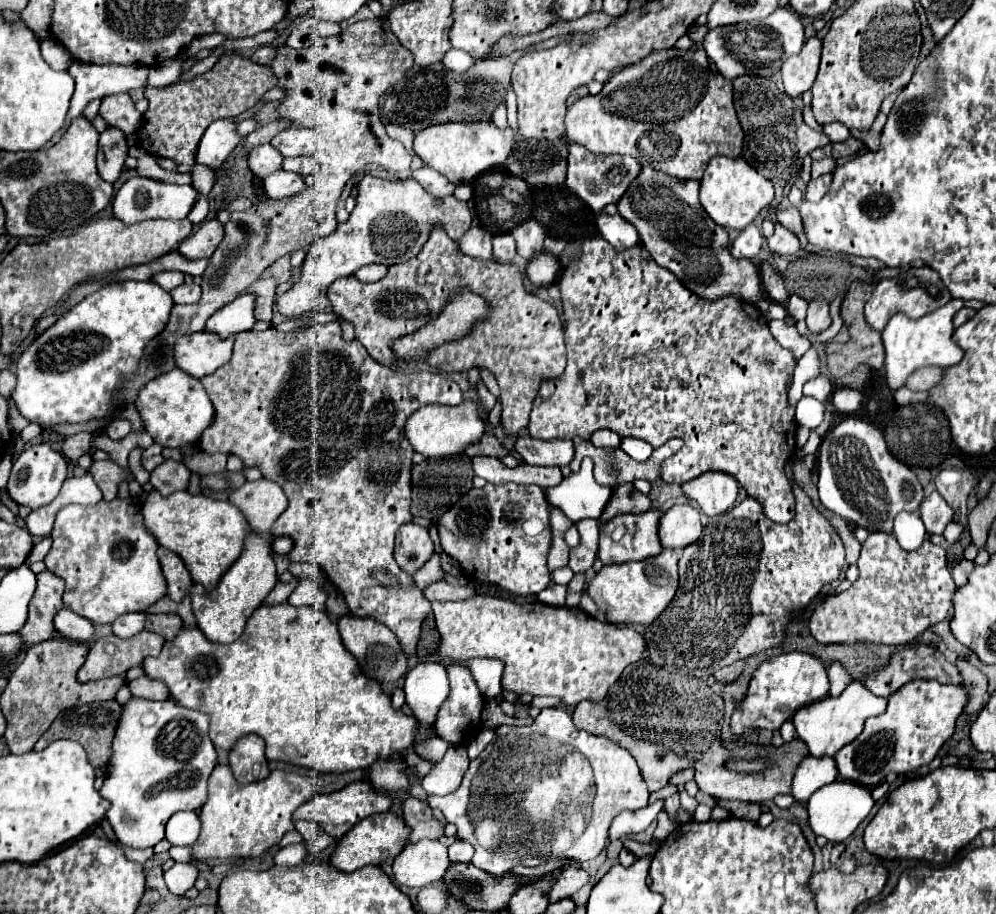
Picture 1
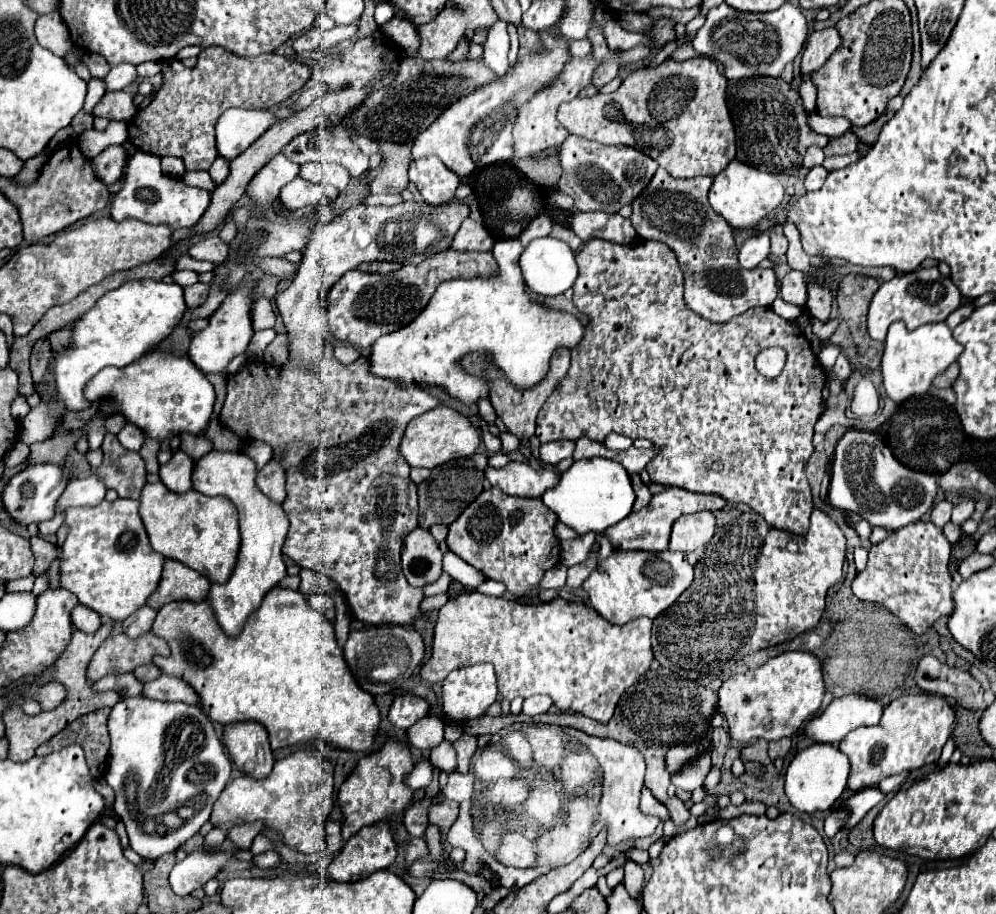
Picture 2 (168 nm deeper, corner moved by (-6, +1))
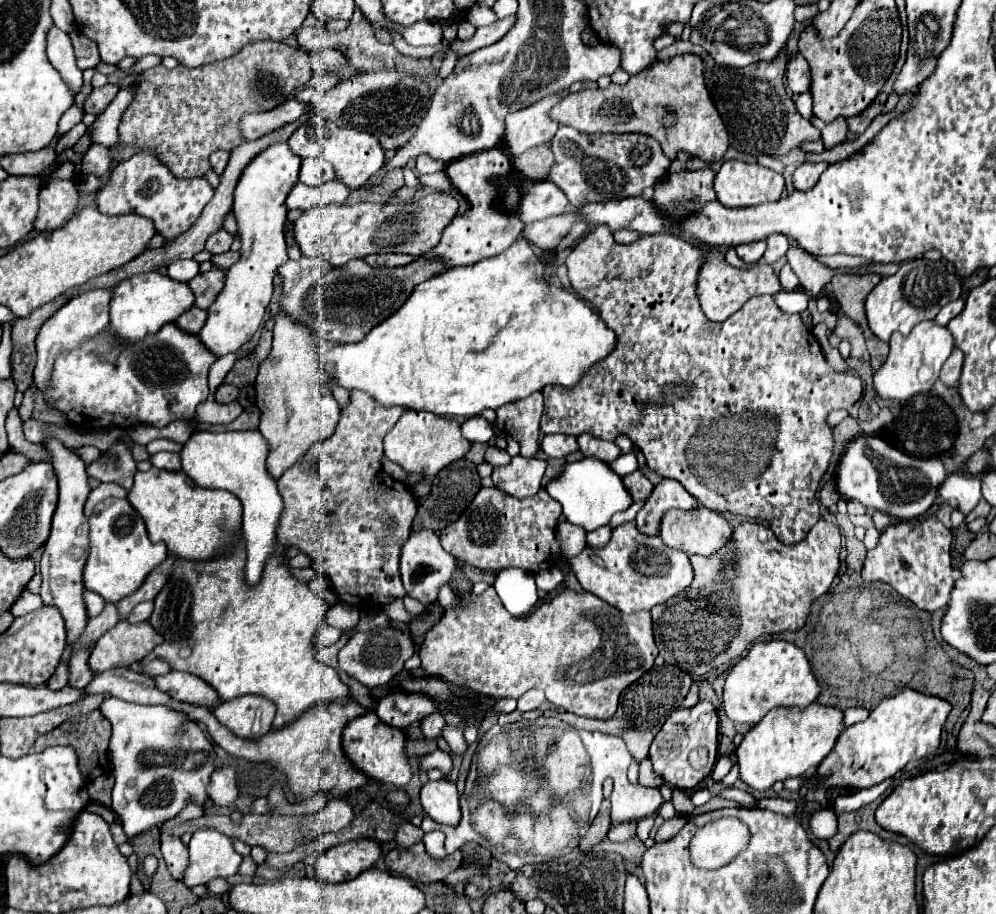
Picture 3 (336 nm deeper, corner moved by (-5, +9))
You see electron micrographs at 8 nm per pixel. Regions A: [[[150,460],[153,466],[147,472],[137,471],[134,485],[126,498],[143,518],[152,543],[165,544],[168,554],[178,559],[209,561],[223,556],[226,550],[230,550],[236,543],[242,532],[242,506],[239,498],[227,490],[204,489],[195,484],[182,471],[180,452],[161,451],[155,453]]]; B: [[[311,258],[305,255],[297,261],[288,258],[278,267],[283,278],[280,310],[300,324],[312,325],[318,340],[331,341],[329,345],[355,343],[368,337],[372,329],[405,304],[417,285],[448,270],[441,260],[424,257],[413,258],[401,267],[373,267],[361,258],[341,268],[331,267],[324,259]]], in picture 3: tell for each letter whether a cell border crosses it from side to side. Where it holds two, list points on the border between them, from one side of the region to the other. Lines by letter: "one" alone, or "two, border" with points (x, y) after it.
A: two, border (153, 466), (169, 471), (181, 470)
B: one

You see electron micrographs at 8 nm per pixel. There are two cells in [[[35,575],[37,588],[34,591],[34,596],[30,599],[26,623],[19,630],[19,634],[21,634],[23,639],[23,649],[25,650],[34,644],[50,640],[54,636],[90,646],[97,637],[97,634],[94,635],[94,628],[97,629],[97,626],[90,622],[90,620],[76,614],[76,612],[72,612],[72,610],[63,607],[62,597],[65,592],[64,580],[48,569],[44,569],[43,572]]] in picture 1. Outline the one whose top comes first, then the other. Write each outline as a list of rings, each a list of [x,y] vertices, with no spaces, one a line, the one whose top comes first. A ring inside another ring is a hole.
[[[48,569],[35,575],[37,588],[30,599],[26,623],[19,630],[24,650],[56,636],[53,618],[63,607],[64,580]]]
[[[62,607],[53,618],[56,636],[69,640],[71,642],[80,642],[91,645],[96,639],[94,628],[96,624],[72,612],[72,610]]]

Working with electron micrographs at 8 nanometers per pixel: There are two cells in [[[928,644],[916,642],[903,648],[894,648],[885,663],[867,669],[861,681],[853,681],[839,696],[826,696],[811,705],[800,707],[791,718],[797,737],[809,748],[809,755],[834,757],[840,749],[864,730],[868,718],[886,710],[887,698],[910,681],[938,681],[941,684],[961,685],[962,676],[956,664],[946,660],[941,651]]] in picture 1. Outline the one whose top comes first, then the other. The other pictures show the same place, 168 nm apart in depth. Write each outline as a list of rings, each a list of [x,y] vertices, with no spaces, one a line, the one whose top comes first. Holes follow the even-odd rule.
[[[917,641],[903,648],[894,648],[893,653],[891,653],[885,663],[873,666],[863,673],[861,683],[869,692],[876,696],[881,696],[881,698],[888,698],[910,681],[938,681],[941,684],[961,685],[963,679],[956,664],[946,660],[941,649],[940,647],[938,649],[932,648],[928,644],[921,644]]]
[[[853,681],[839,696],[826,696],[811,705],[800,707],[791,718],[797,737],[809,748],[809,755],[834,757],[840,749],[864,730],[868,718],[886,710],[887,698],[881,698],[864,688],[861,681]]]

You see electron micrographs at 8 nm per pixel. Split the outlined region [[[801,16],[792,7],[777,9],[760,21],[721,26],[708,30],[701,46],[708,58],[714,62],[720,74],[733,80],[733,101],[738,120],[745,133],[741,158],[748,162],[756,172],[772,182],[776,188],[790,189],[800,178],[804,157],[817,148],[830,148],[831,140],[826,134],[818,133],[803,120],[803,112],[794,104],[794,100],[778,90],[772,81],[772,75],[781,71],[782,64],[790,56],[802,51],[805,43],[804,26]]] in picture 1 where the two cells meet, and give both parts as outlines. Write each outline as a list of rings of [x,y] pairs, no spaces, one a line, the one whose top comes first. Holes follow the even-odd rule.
[[[792,7],[780,8],[760,21],[712,28],[708,30],[701,46],[708,55],[708,58],[714,62],[720,74],[727,79],[734,81],[734,78],[742,77],[745,74],[771,77],[773,74],[781,71],[782,64],[786,62],[790,56],[794,56],[802,51],[805,43],[805,29],[800,20],[801,16],[796,14],[796,12],[792,10]]]
[[[745,74],[734,78],[733,101],[745,133],[741,158],[776,188],[790,189],[800,178],[804,157],[817,148],[830,148],[830,138],[806,125],[802,110],[776,88],[772,77]]]

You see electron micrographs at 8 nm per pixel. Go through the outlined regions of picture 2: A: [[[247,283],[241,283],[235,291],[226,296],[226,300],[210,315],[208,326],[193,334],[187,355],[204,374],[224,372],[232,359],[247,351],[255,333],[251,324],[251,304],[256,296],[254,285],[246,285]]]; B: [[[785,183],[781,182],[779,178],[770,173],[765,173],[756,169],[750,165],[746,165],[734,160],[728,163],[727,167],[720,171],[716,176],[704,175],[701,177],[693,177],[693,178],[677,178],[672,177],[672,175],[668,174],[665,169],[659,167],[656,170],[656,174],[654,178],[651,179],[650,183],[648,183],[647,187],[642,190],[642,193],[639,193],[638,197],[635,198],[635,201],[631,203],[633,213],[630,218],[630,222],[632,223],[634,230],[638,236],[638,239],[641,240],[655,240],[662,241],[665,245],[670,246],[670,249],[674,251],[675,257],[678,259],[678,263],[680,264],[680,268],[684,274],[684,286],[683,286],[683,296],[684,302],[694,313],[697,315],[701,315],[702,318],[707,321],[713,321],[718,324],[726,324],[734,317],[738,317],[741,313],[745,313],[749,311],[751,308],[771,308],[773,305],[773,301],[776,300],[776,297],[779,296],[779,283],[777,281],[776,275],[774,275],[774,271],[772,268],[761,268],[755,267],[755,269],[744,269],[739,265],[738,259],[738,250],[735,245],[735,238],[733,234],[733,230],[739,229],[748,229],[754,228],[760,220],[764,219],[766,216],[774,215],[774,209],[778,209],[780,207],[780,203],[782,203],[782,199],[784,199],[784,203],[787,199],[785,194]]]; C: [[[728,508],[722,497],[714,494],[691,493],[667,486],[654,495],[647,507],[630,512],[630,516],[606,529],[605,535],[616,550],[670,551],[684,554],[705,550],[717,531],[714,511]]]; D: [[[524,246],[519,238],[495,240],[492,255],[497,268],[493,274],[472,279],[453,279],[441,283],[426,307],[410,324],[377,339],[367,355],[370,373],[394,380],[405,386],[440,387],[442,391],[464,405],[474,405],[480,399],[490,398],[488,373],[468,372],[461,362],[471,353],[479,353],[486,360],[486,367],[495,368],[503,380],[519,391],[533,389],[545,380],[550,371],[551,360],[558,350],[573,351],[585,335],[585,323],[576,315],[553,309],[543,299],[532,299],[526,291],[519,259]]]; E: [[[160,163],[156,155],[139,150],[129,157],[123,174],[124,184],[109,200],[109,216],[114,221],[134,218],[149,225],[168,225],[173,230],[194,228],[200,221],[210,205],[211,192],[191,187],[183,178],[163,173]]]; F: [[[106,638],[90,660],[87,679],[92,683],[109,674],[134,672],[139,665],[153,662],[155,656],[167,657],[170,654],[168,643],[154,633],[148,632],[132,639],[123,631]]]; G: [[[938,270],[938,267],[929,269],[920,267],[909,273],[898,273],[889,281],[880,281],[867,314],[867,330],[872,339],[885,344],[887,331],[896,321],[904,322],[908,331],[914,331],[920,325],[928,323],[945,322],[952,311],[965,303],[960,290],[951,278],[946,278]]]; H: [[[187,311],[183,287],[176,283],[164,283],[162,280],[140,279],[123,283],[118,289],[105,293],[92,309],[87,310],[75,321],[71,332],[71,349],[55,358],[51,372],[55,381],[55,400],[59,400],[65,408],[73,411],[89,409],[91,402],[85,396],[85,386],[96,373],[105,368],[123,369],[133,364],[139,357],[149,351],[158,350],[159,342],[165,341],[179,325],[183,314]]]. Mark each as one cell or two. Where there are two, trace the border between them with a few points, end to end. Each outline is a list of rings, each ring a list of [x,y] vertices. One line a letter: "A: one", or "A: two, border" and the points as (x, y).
A: one
B: two, border (713, 176), (708, 190), (709, 204), (733, 229)
C: two, border (712, 512), (701, 510), (690, 514), (682, 514), (671, 525), (668, 537), (669, 548)
D: one
E: one
F: one
G: one
H: one

